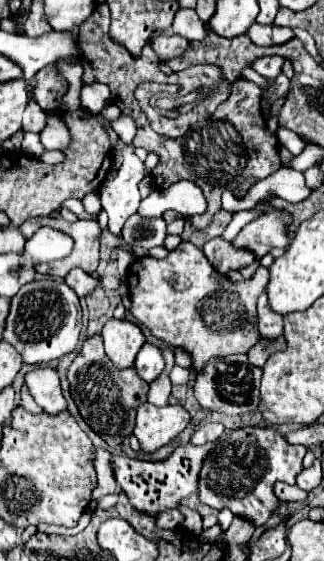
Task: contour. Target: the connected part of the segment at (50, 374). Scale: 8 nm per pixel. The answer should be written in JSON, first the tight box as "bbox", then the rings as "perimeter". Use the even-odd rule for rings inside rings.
{"bbox":[26,367,68,413],"perimeter":[[[38,367],[30,373],[26,373],[26,387],[30,389],[30,395],[34,401],[46,411],[46,413],[62,413],[68,409],[68,403],[62,395],[60,379],[56,369],[52,367]]]}

